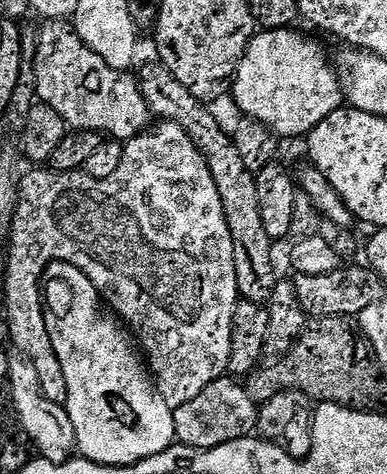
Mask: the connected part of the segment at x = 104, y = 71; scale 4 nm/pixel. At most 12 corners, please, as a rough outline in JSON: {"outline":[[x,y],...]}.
{"outline":[[69,21],[38,34],[37,101],[67,127],[134,138],[152,113]]}

